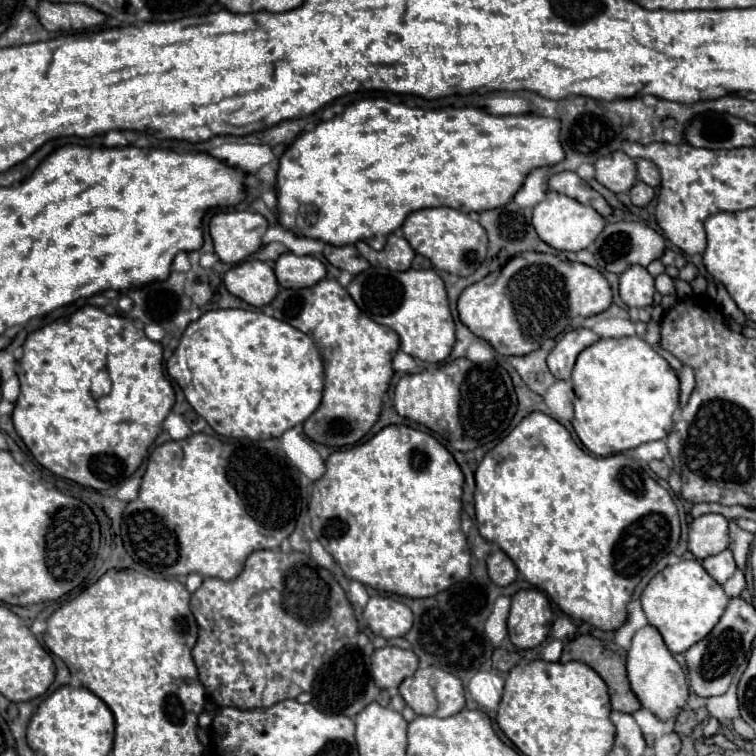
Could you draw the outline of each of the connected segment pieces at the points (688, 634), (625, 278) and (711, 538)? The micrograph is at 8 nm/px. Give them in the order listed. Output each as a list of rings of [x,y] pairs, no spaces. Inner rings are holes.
[[[681,560],[675,566],[663,568],[641,594],[643,612],[649,624],[659,630],[671,654],[685,652],[703,640],[713,630],[727,604],[729,598],[725,596],[723,586],[717,584],[697,560]]]
[[[633,266],[619,276],[619,294],[629,308],[643,308],[653,304],[655,280],[647,268]]]
[[[705,514],[689,526],[689,550],[695,558],[707,558],[729,546],[729,520],[721,514]]]

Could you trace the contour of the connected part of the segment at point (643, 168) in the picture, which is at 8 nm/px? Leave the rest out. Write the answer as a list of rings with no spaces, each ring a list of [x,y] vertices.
[[[637,160],[637,174],[639,174],[641,182],[645,182],[653,188],[657,188],[661,184],[661,174],[651,160]]]

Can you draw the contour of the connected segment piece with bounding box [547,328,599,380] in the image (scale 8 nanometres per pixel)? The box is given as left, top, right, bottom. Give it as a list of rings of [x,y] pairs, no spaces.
[[[577,328],[577,330],[567,332],[547,356],[547,366],[549,366],[551,374],[557,380],[569,380],[579,352],[585,350],[587,346],[595,344],[597,340],[599,340],[599,336],[587,328]]]

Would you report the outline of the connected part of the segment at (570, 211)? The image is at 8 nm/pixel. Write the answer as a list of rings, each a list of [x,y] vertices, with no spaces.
[[[549,190],[545,200],[533,208],[533,226],[539,234],[539,238],[543,242],[547,242],[549,246],[553,246],[557,250],[577,252],[577,250],[587,248],[599,236],[601,228],[605,228],[605,218],[593,208],[589,208],[565,194]]]

